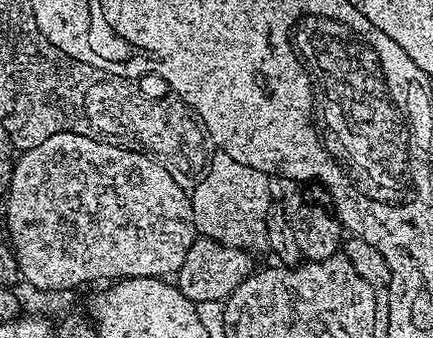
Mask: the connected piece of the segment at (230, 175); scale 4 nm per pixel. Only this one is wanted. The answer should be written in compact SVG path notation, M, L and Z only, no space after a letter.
M222 151L210 154L205 172L194 182L189 193L191 217L195 220L196 230L204 238L219 241L225 246L243 249L245 242L239 233L255 233L255 225L267 228L267 211L273 204L272 178L266 173L256 172L255 193L247 193L247 176L249 170L245 163L237 163L237 159Z

